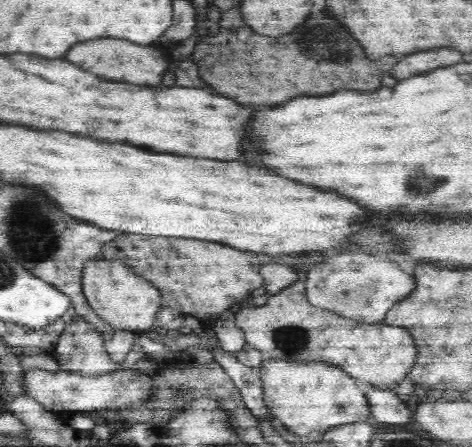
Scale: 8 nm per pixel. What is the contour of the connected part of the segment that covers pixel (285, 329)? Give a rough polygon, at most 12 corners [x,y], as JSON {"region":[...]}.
{"region":[[304,281],[236,306],[265,355],[328,360],[382,388],[416,354],[403,326],[334,313]]}

